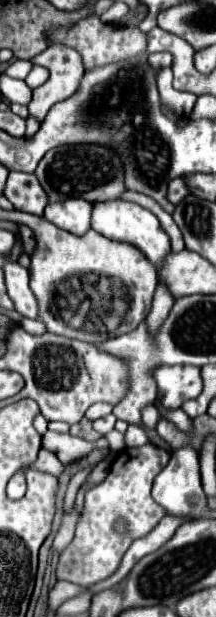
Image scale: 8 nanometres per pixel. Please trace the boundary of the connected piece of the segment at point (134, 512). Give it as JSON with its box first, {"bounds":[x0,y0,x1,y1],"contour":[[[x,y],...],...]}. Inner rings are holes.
{"bounds":[56,444,167,586],"contour":[[[147,444],[139,450],[127,450],[127,460],[123,452],[119,452],[119,456],[111,464],[113,470],[107,474],[107,478],[87,492],[83,516],[76,526],[73,541],[59,556],[56,569],[56,577],[59,580],[73,582],[79,586],[93,586],[115,574],[131,542],[149,534],[167,514],[165,508],[151,498],[153,478],[163,470],[163,466],[165,450],[153,444]],[[117,518],[125,518],[129,522],[129,534],[119,536],[113,530]]]}

